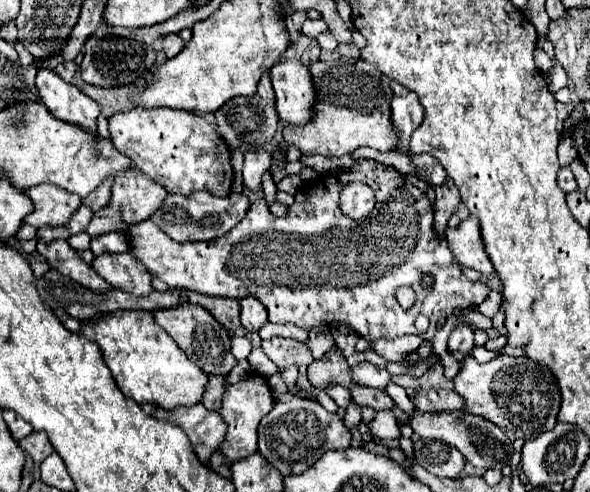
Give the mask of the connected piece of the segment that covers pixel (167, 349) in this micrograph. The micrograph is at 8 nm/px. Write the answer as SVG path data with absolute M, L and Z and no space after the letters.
M116 311L98 317L96 321L88 321L82 325L80 333L98 343L104 353L104 363L114 375L120 391L136 401L152 403L162 409L174 409L180 405L192 405L202 401L204 387L208 383L208 375L196 367L184 351L168 337L162 327L156 323L152 311Z

